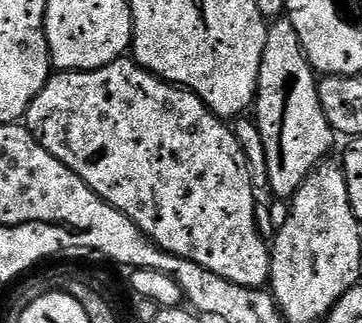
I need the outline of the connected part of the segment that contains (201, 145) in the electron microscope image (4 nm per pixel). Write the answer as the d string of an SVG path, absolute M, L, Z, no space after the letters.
M123 56L117 61L112 61L107 67L99 67L86 73L54 72L43 87L43 91L39 91L39 95L35 95L35 99L29 104L23 121L33 138L48 153L55 155L55 159L59 159L67 168L75 171L75 175L79 175L79 179L83 179L83 183L87 183L91 191L99 194L108 205L131 218L158 248L176 257L191 259L191 263L199 263L199 267L207 267L207 271L215 271L215 275L223 275L223 279L231 279L231 283L239 283L243 287L252 289L268 286L271 249L257 230L258 194L253 187L245 153L233 134L232 128L222 118L210 113L207 106L190 89L170 85L168 81L161 80L153 73L145 72L128 56Z

